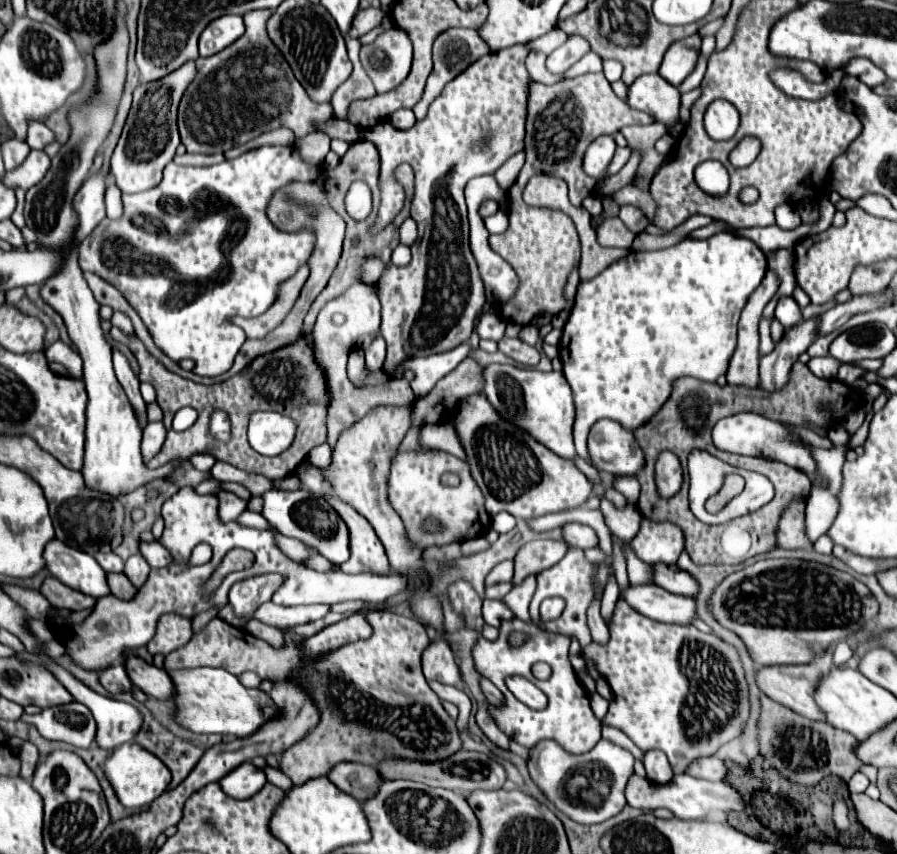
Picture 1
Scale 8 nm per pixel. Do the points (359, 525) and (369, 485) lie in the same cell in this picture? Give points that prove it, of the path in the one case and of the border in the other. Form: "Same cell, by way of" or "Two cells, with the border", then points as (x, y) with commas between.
Two cells, with the border (332, 495), (338, 496), (347, 504), (350, 504), (359, 514), (362, 514), (369, 520), (379, 540), (383, 543), (392, 571)

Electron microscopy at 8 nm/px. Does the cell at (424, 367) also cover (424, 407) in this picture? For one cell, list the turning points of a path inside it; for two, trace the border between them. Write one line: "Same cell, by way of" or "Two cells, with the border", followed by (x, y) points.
Two cells, with the border (416, 399), (428, 396), (439, 380), (442, 380), (448, 373), (455, 370), (468, 357)

